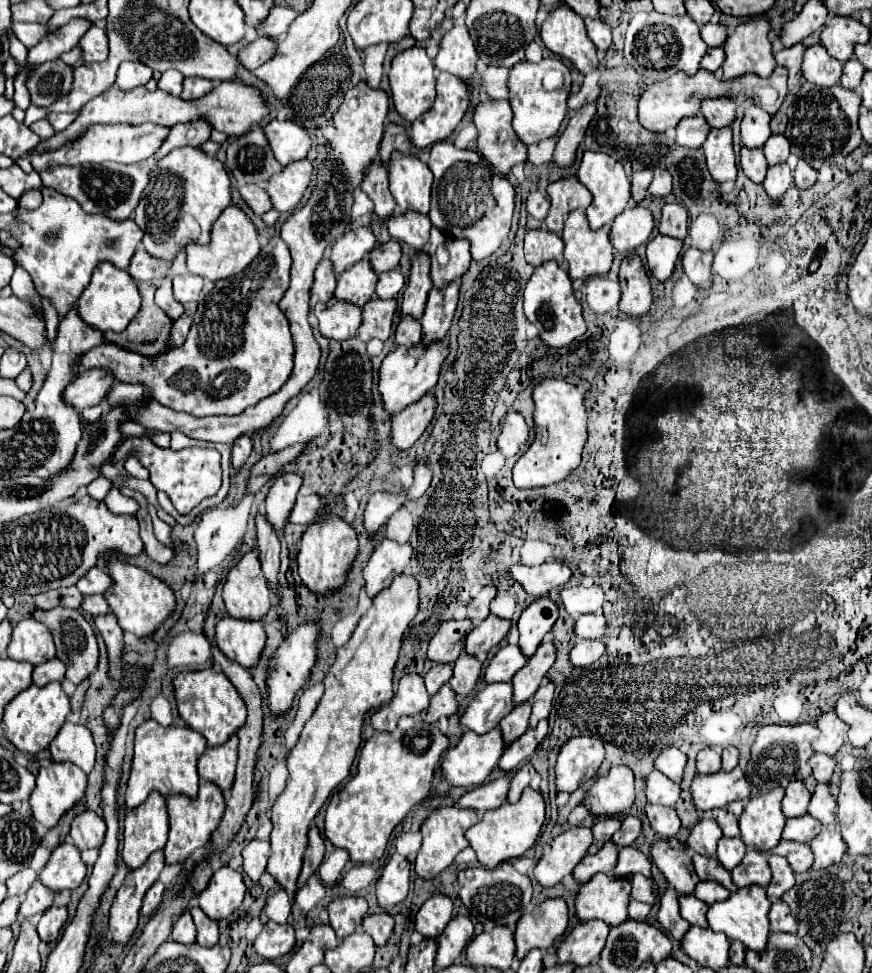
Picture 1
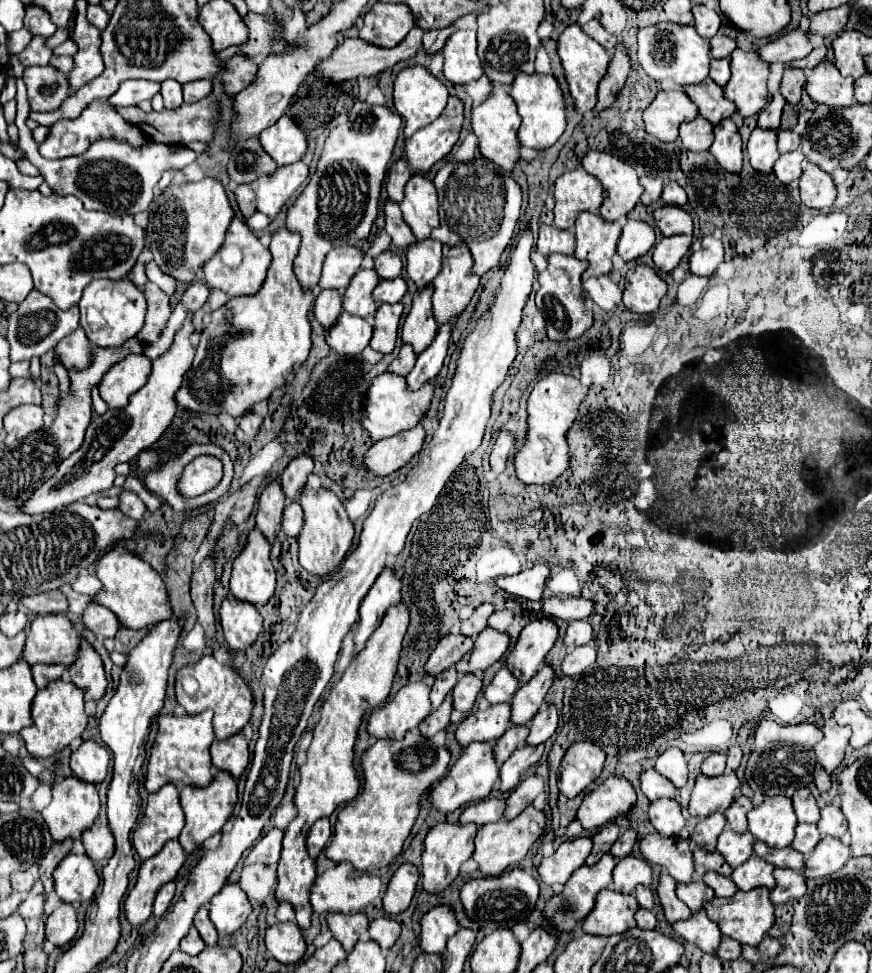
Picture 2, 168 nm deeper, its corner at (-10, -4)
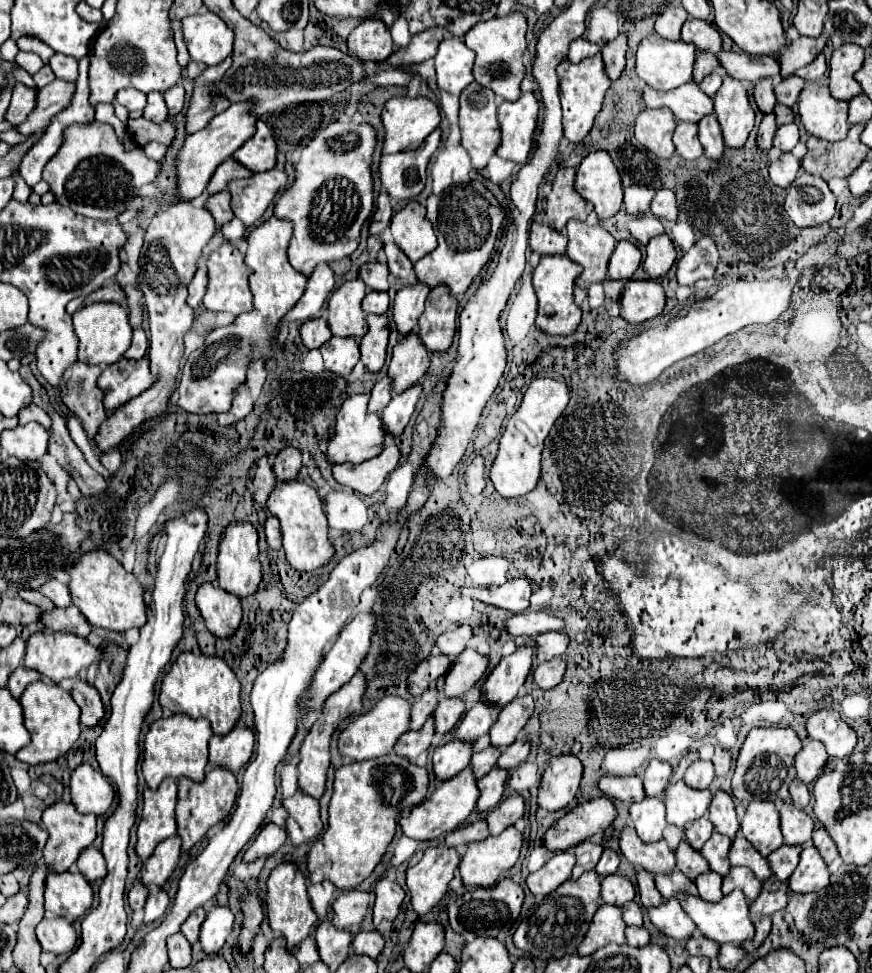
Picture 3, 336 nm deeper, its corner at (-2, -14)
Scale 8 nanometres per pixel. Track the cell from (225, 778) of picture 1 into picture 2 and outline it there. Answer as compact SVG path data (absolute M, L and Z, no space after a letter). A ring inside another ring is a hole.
M236 733L224 741L214 741L210 747L212 753L212 765L216 769L224 769L232 773L234 777L240 777L242 771L246 769L250 761L250 751L248 751L248 739L242 733Z

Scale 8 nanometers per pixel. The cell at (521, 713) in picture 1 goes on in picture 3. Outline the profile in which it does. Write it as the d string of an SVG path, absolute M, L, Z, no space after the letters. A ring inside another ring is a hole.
M492 745L488 749L476 753L472 757L472 769L474 769L476 779L482 779L496 765L496 761L498 761L500 755L502 755L502 751L498 747L492 747Z

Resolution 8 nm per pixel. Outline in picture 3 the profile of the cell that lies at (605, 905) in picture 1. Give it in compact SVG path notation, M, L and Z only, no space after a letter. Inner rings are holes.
M600 905L588 933L584 935L578 953L580 955L592 955L596 949L608 945L608 943L616 943L616 945L624 945L626 937L624 937L624 929L626 923L620 915L620 907L612 907L612 905Z

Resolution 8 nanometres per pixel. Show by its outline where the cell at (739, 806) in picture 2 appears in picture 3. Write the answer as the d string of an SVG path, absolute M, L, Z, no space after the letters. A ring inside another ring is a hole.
M724 791L714 793L712 805L710 805L710 821L714 823L718 833L722 833L730 839L736 837L736 833L740 829L740 823L738 823L738 817L736 817L734 801L728 793L724 793Z

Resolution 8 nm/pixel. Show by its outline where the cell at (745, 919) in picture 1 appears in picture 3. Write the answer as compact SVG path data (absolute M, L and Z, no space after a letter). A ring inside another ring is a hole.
M732 891L730 895L724 895L724 899L718 901L718 903L702 901L700 897L694 897L690 893L682 893L678 897L678 901L684 907L684 911L688 913L688 917L696 923L696 927L708 939L716 941L718 945L726 945L726 943L738 943L738 945L742 945L744 941L750 941L754 937L754 923L750 919L748 901L746 901L746 897L744 897L742 891Z

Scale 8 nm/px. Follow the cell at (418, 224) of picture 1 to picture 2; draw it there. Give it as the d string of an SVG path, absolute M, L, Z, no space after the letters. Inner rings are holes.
M422 241L406 251L406 273L416 283L418 291L426 289L442 271L442 245L438 241Z

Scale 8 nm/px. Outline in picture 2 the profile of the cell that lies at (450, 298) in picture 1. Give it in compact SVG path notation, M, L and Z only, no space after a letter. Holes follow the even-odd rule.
M442 325L438 329L438 335L432 341L432 345L428 349L424 349L424 353L420 353L414 369L406 377L408 391L420 389L424 383L432 381L440 373L446 351L448 351L448 343L450 343L450 329L452 329L452 325Z

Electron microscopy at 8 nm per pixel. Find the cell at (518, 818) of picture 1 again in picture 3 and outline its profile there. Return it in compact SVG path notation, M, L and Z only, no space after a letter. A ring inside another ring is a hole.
M514 825L500 835L490 835L480 843L470 843L460 861L460 873L470 887L492 887L496 879L514 867L522 851L522 831Z

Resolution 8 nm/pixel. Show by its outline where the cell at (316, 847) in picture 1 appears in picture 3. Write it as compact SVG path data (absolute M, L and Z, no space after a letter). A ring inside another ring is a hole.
M296 791L296 795L284 799L284 807L288 809L286 831L294 847L312 843L320 837L322 821L320 821L316 799L304 795L302 791Z

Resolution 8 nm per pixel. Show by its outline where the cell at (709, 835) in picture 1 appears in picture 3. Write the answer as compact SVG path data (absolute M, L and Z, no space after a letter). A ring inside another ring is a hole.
M704 817L686 827L686 841L692 845L692 849L700 851L700 847L712 837L712 833L714 833L714 825L710 823L708 817Z

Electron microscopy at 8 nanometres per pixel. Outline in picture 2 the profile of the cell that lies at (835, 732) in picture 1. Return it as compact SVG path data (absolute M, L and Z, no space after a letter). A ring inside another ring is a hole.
M826 723L822 727L822 733L824 733L824 739L820 743L816 743L812 749L816 753L816 759L818 763L828 771L832 773L844 759L844 751L848 747L848 737L850 737L850 729L844 729L836 723Z

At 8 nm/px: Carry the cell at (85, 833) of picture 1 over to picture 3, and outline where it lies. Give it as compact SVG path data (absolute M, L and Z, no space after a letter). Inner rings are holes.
M90 847L88 851L80 853L80 859L76 861L78 871L88 879L88 881L102 881L106 875L106 859L100 849Z

